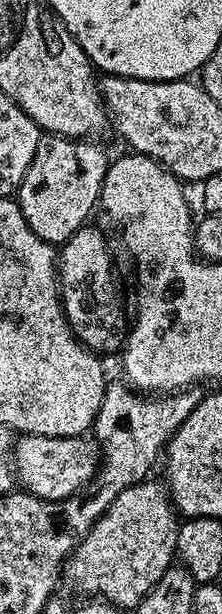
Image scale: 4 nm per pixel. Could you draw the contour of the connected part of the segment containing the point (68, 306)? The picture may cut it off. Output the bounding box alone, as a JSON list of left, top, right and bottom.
[57,225,129,352]

